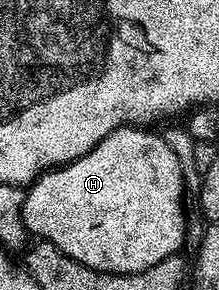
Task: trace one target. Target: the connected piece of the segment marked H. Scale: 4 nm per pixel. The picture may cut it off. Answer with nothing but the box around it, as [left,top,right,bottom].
[23,126,189,274]

